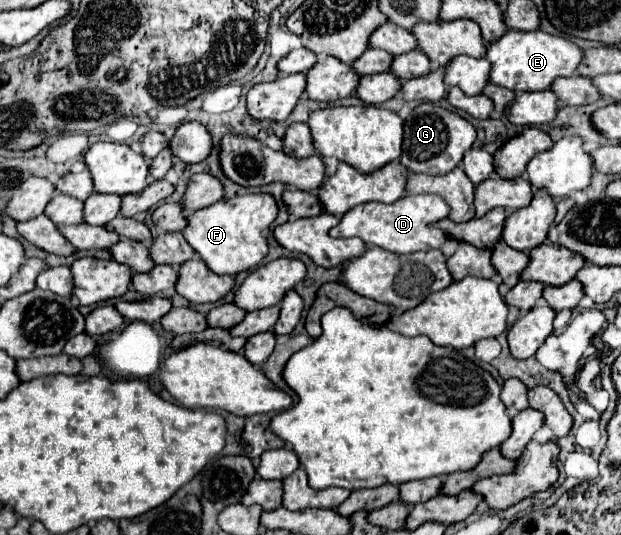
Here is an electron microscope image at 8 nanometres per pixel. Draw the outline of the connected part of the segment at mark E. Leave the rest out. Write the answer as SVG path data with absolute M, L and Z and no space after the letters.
M508 30L500 40L486 44L486 56L490 64L490 84L508 88L512 92L538 92L548 90L552 80L560 76L576 74L582 60L582 50L562 36L552 36L546 32L516 32Z

